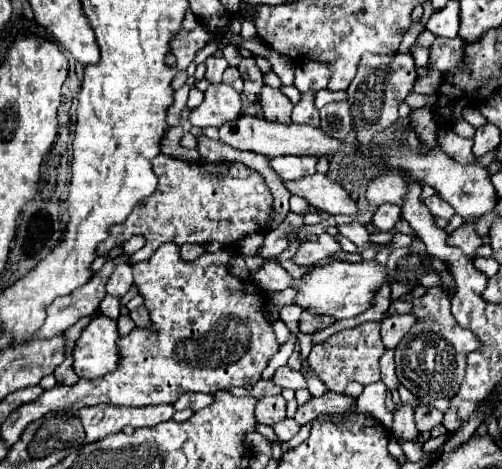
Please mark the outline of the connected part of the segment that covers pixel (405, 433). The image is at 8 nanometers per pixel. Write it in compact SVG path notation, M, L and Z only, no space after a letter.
M403 404L395 412L395 422L393 422L391 432L399 440L415 440L419 436L419 430L413 424L413 408L409 404Z

